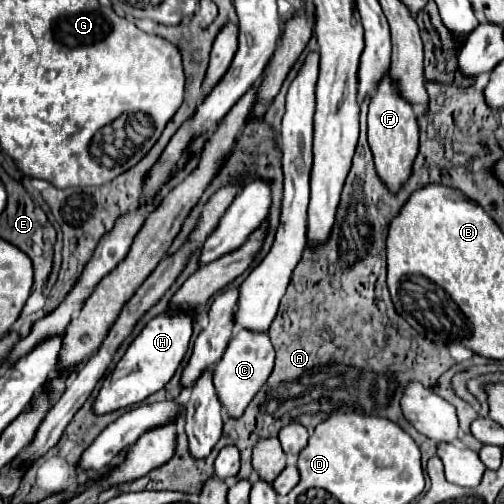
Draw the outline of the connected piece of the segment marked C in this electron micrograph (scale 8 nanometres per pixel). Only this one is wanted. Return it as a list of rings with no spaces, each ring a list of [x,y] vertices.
[[[245,328],[235,330],[223,358],[215,364],[215,374],[213,374],[217,396],[221,404],[227,408],[231,418],[239,418],[245,412],[245,406],[253,400],[257,390],[269,378],[273,370],[273,360],[275,360],[275,350],[269,342],[267,332],[253,332]]]

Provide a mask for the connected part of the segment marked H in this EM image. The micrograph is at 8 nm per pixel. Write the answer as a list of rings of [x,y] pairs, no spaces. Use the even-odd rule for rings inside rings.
[[[165,310],[157,318],[153,318],[141,334],[131,342],[125,356],[117,362],[113,372],[109,372],[103,380],[103,386],[93,402],[93,414],[109,414],[119,408],[135,406],[143,402],[147,396],[161,390],[179,368],[193,332],[193,314],[179,310]]]

